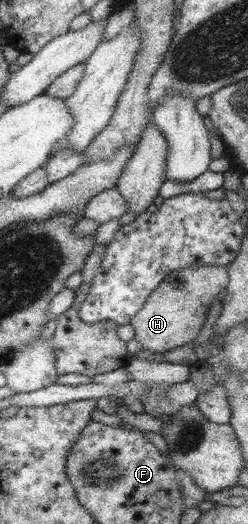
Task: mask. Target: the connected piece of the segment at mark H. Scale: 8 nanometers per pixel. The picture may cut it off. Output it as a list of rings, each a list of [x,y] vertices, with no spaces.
[[[192,265],[168,273],[163,281],[148,294],[146,302],[134,317],[130,325],[134,330],[134,339],[146,351],[175,350],[188,342],[200,332],[206,320],[206,313],[214,297],[220,297],[228,282],[227,266]]]

